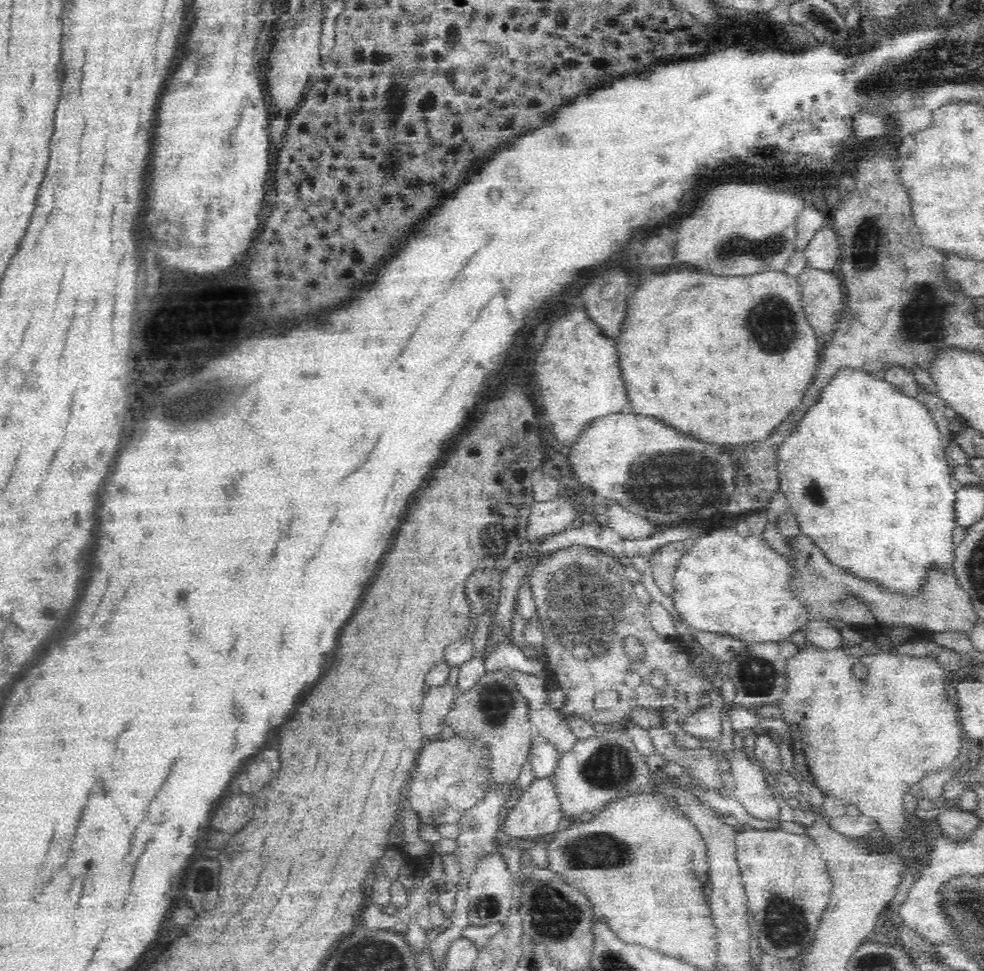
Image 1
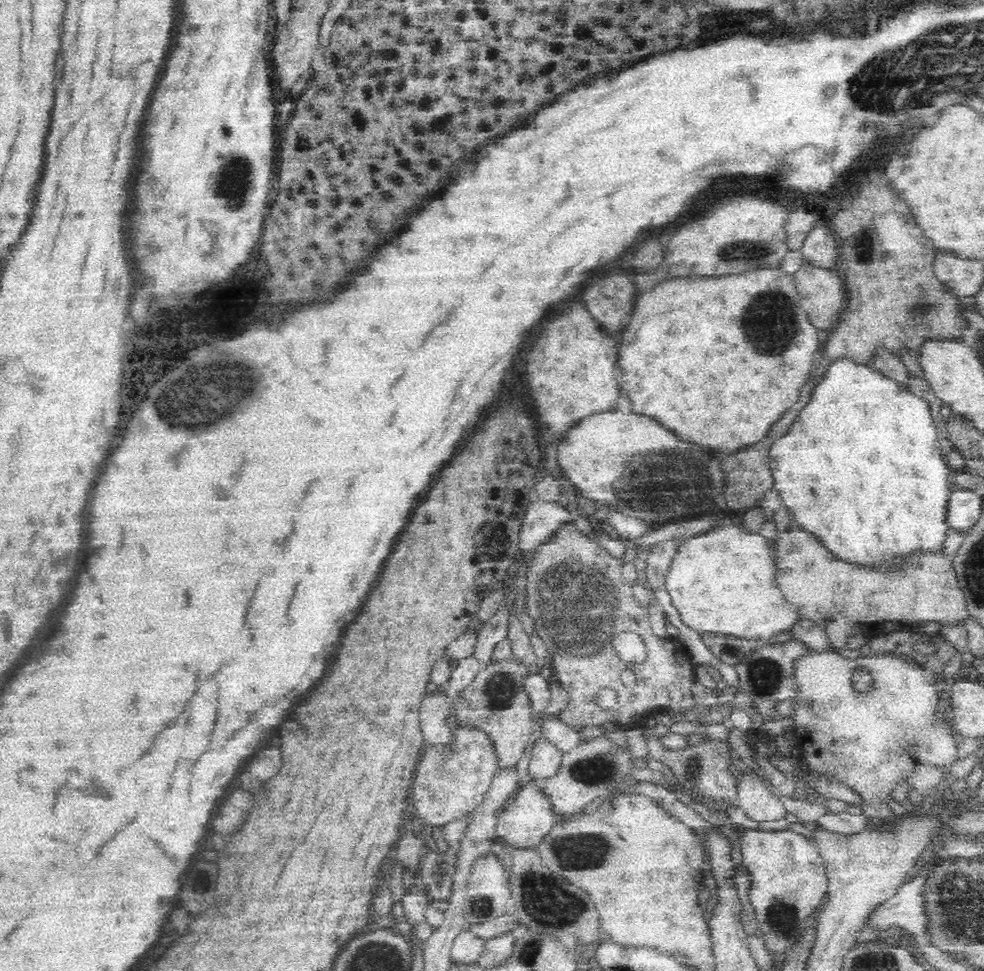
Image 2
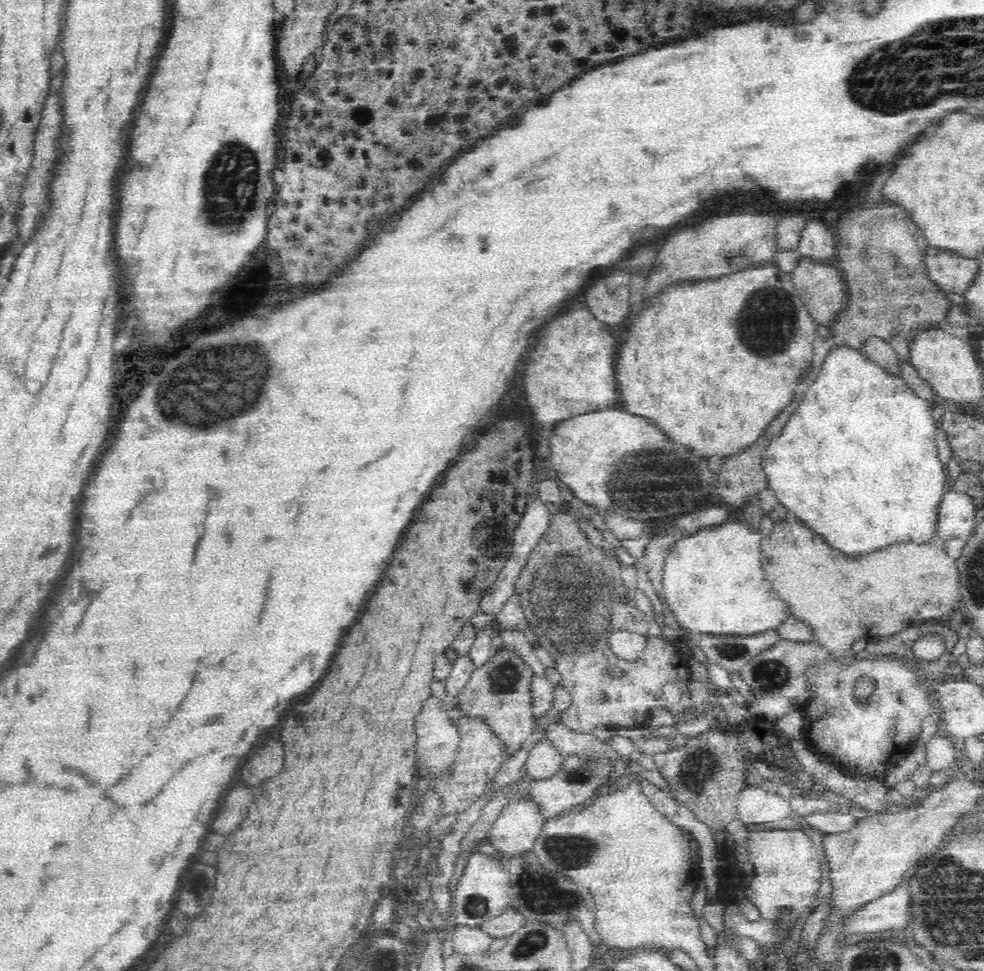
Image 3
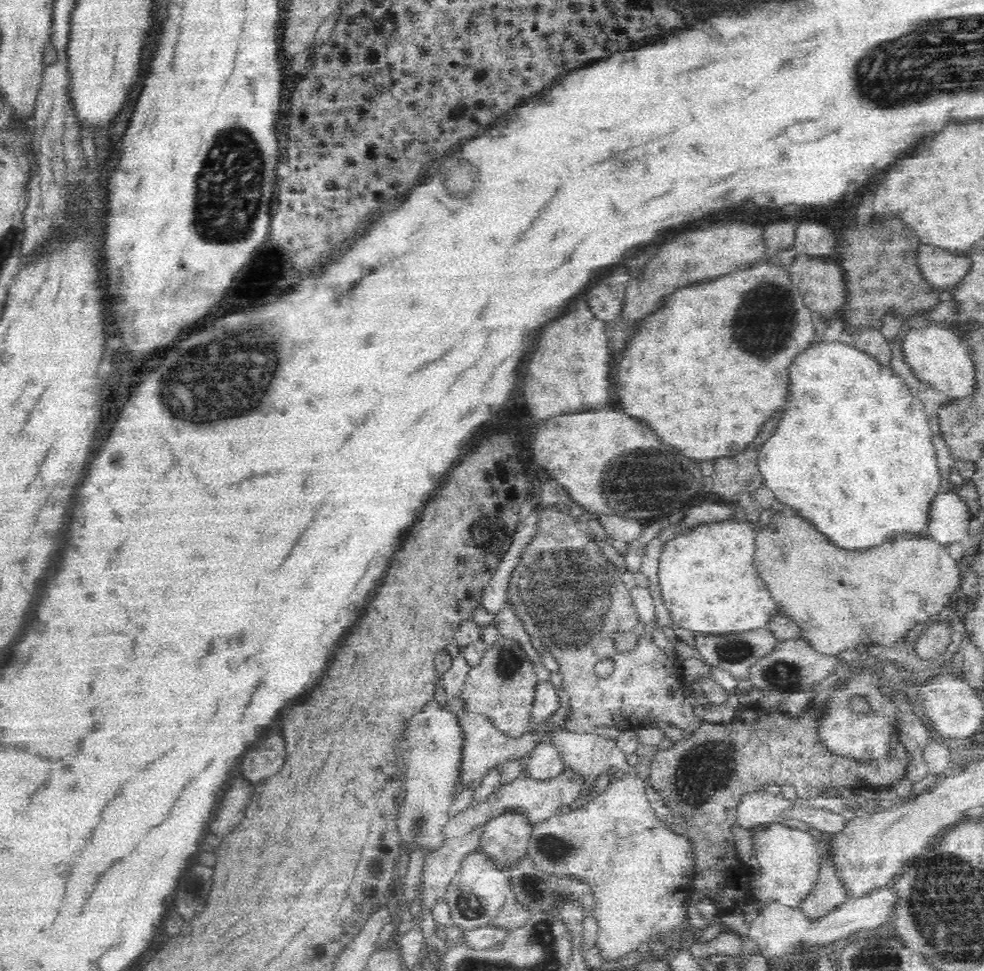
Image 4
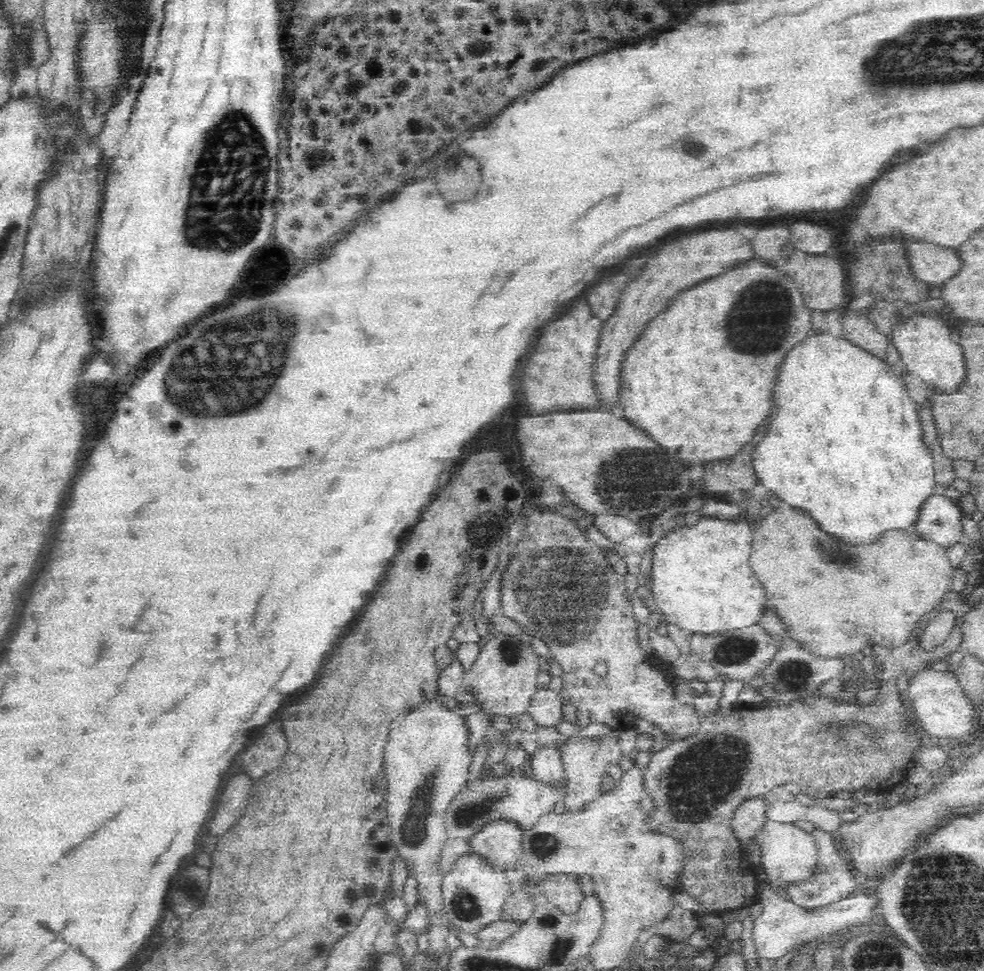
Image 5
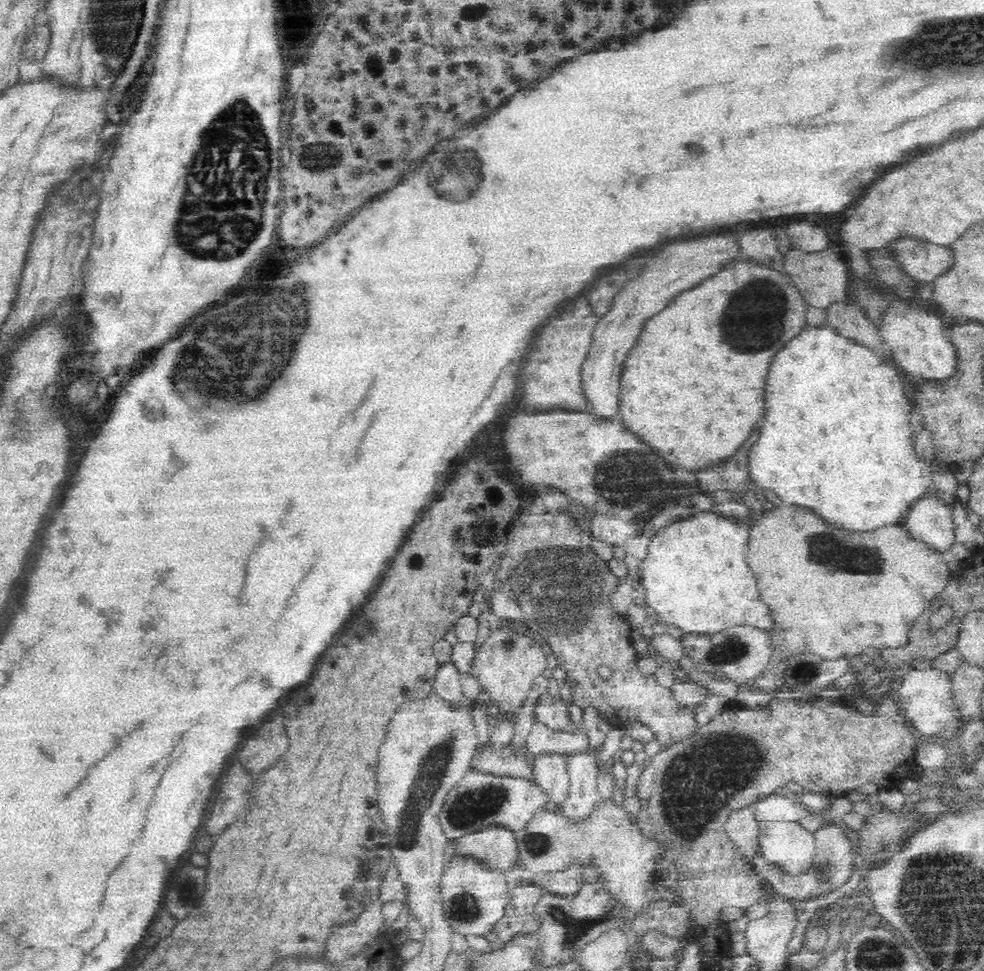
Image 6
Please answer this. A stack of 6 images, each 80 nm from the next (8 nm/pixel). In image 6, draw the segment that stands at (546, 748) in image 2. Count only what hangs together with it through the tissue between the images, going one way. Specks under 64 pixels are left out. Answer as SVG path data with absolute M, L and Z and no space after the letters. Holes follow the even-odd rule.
M540 754L532 757L534 782L546 793L547 802L558 806L568 798L570 777L568 756L565 754Z

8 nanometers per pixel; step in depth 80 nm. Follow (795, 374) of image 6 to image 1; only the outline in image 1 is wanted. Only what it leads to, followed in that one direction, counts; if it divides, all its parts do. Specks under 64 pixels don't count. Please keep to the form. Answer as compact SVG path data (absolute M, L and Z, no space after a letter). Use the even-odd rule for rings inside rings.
M844 366L838 368L834 378L822 388L814 406L804 414L804 418L798 422L791 432L779 445L775 452L777 458L778 481L780 490L787 500L788 508L794 513L799 532L810 535L812 540L820 549L826 553L826 557L850 571L854 575L874 579L882 583L888 591L898 593L917 593L919 586L930 566L952 567L953 557L953 530L956 527L954 522L954 501L956 495L956 484L950 474L950 467L953 467L948 458L948 449L941 443L941 432L930 415L926 404L923 404L916 397L906 395L899 390L892 382L887 382L878 375L870 374L861 368Z

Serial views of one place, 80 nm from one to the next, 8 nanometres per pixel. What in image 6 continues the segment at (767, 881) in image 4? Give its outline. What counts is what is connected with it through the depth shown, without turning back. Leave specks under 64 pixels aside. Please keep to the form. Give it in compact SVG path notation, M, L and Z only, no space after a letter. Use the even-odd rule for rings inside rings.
M761 821L760 855L768 864L780 866L790 875L810 870L815 858L815 837L799 822Z

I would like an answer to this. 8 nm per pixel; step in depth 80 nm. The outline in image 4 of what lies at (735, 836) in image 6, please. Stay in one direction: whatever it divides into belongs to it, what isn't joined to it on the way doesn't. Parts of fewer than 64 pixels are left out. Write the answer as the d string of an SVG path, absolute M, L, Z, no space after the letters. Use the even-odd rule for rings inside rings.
M766 791L745 794L737 808L738 827L754 833L758 827L770 824L792 802L780 794Z

